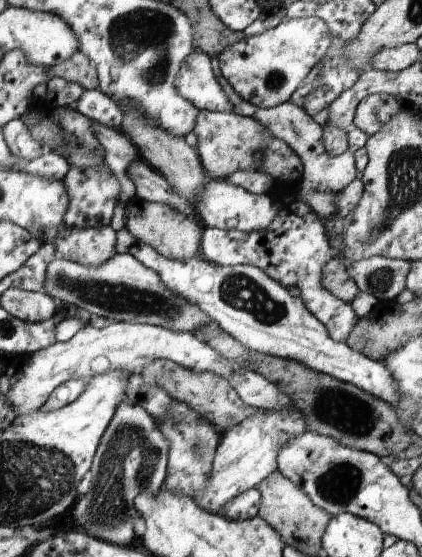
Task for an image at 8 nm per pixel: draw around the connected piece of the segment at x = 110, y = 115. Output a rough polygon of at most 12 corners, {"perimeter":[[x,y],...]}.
{"perimeter":[[97,88],[85,90],[74,108],[92,121],[120,129],[118,103]]}

